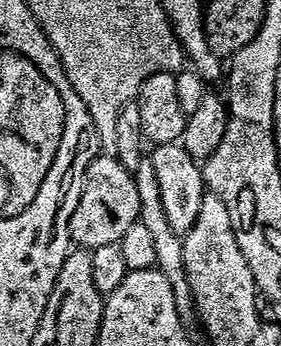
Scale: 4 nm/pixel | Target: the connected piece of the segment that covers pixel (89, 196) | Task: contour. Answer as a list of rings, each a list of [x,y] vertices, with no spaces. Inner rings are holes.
[[[116,155],[101,156],[90,162],[69,228],[67,224],[68,235],[78,249],[96,250],[120,245],[127,230],[139,223],[142,219],[141,192],[132,180],[132,173],[126,171]]]

